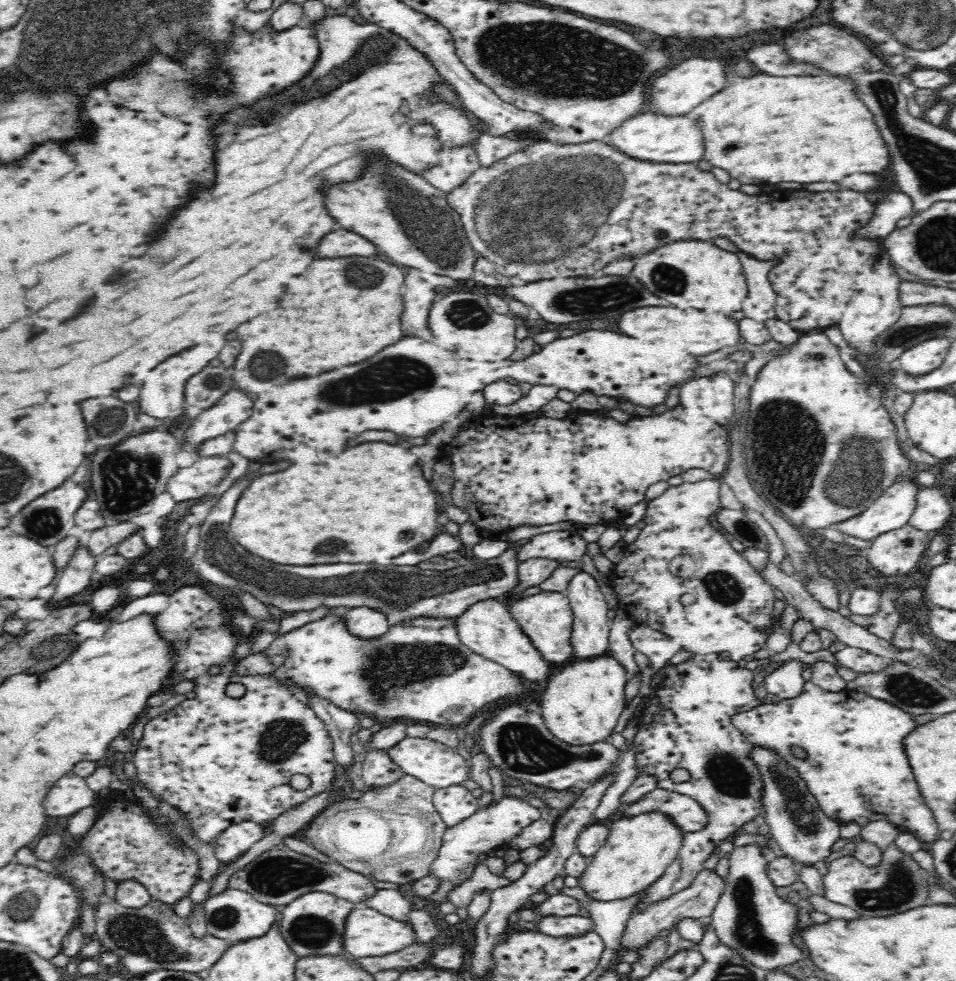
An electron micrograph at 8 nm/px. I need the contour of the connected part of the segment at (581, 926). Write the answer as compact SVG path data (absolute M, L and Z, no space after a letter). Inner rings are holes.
M543 916L540 918L539 934L550 937L583 935L587 930L594 929L592 919L584 916Z

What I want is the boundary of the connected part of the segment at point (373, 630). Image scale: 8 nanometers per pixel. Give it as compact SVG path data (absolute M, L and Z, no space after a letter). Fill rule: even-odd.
M366 605L350 608L346 614L350 631L362 637L375 637L384 634L390 626L388 614Z

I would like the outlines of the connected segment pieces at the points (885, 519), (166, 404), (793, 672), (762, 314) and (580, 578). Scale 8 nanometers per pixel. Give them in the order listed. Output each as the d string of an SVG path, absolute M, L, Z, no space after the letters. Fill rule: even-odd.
M894 482L864 512L831 527L852 538L874 540L884 532L902 528L908 522L915 507L918 491L917 482Z
M210 346L200 352L200 354L194 354L196 350L190 348L190 350L184 350L180 352L180 356L172 356L172 360L166 360L164 364L160 364L158 368L154 368L150 372L150 376L144 380L142 384L142 390L140 390L140 398L138 398L139 412L146 414L146 416L152 416L156 420L165 421L166 418L173 419L181 416L182 408L184 408L184 384L188 380L188 376L196 374L210 358L216 358L216 354L220 352L220 348L216 350L210 350Z
M796 660L785 663L774 669L763 679L767 692L781 700L798 698L804 692L805 680L802 677L802 663Z
M739 254L744 276L748 283L748 296L744 302L744 316L756 322L764 322L776 318L776 293L768 280L772 263L764 263L752 258L751 255Z
M579 568L577 574L570 579L566 593L573 610L572 638L575 648L572 660L595 657L608 652L610 628L610 624L608 624L608 603L606 603L606 596L602 593L602 589L600 589L600 582L592 574L588 574L588 572Z

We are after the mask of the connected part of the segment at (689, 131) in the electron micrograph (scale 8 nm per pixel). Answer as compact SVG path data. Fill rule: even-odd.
M652 112L627 118L605 141L608 146L612 146L612 149L616 149L616 152L621 152L627 158L652 164L697 163L704 151L701 132L693 119L688 116L662 116Z

